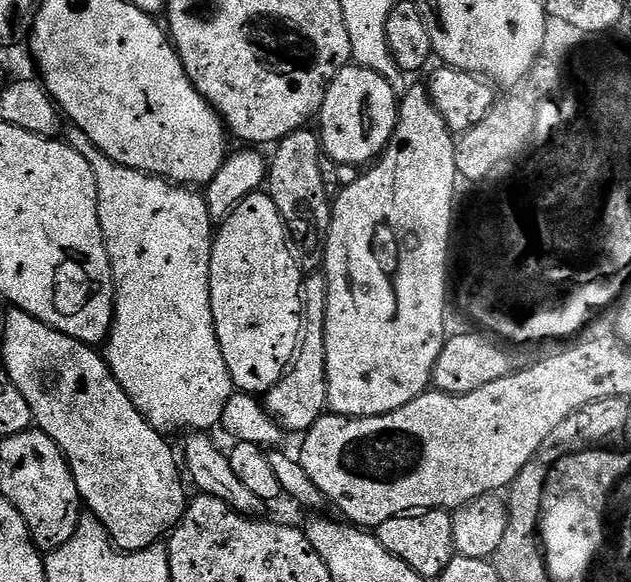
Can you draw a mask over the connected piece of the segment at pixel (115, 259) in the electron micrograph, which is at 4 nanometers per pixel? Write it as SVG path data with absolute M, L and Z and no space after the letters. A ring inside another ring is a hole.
M69 126L66 131L66 142L71 145L94 169L94 177L98 185L98 217L102 225L104 234L104 244L110 257L112 266L112 280L116 286L116 311L112 315L112 332L108 334L106 340L106 362L108 368L112 370L112 375L122 385L122 389L130 397L130 401L142 412L151 413L156 411L154 426L161 433L168 431L184 431L192 433L208 433L221 422L223 410L226 403L230 401L234 388L232 378L226 369L226 357L222 357L222 349L218 345L218 337L214 329L214 313L210 309L210 257L212 256L212 240L214 238L214 220L210 217L208 206L203 194L199 190L189 189L184 185L177 185L168 182L167 179L159 179L157 175L147 175L145 171L135 171L129 167L123 167L108 159L101 153L82 133L82 129Z

